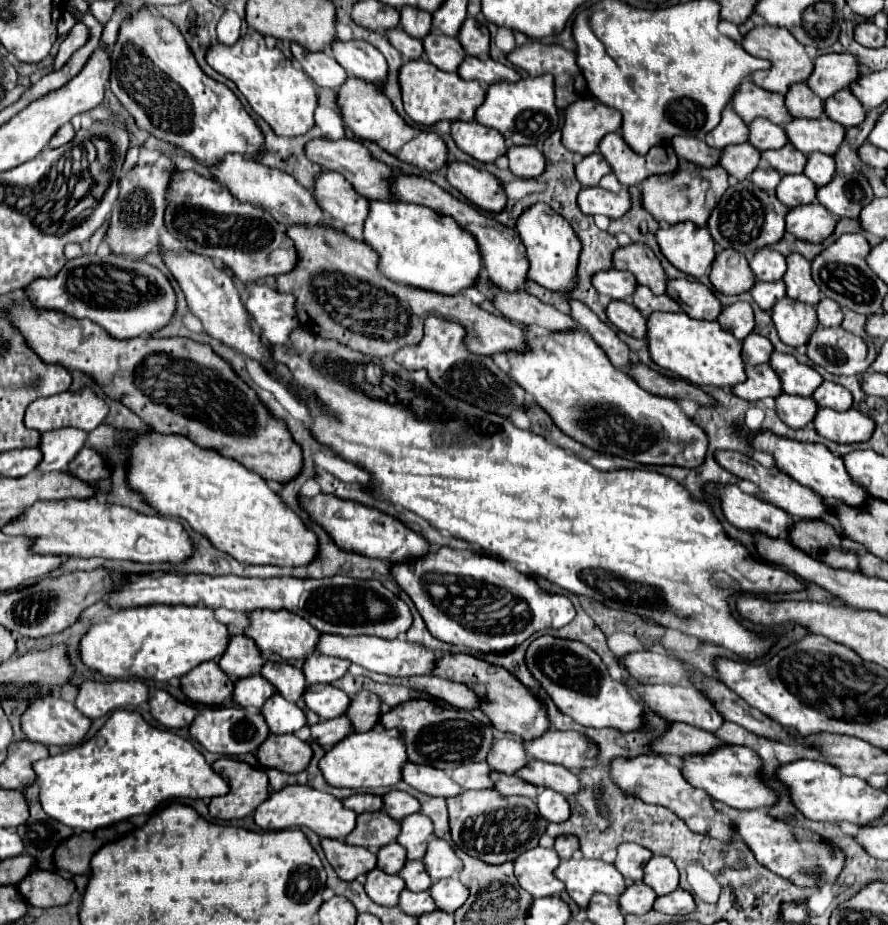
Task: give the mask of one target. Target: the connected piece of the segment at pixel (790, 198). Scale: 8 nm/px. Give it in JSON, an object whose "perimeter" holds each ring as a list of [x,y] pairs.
{"perimeter":[[[784,175],[778,185],[778,199],[790,209],[816,201],[816,185],[806,175]]]}

